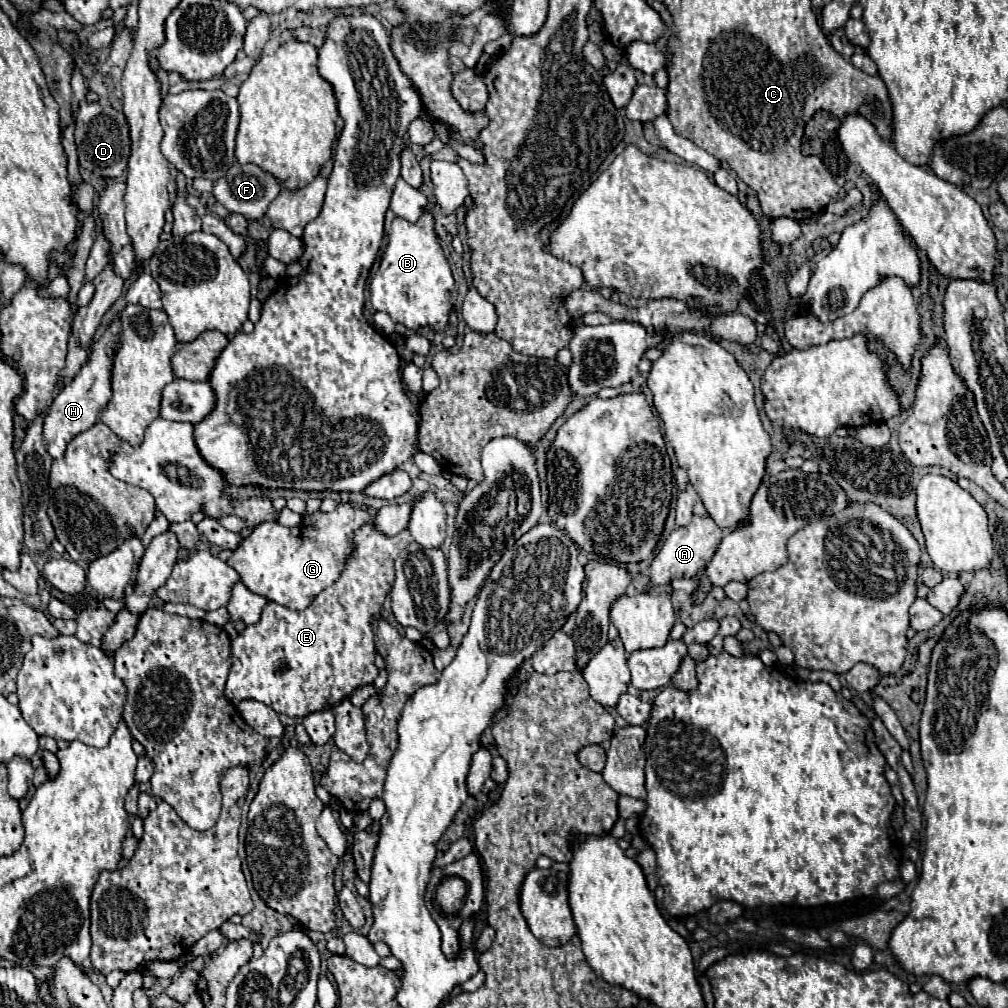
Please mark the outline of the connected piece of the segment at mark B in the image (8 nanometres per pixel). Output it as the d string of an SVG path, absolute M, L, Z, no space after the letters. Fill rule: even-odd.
M425 212L415 224L403 218L393 220L379 268L369 280L369 292L373 308L387 312L393 322L401 322L411 330L431 326L435 332L443 332L447 328L457 300L457 286L441 250L439 236L435 234L435 218L431 212Z

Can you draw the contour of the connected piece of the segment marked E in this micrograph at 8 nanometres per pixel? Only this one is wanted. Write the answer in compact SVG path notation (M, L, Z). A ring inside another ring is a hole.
M371 522L363 524L355 536L353 546L357 550L347 558L339 580L325 588L305 610L291 612L275 602L267 602L261 612L261 620L257 624L247 626L233 642L231 642L231 672L225 684L225 698L235 706L241 700L259 700L267 706L275 708L279 714L289 718L303 718L311 712L327 710L343 702L363 684L371 684L377 678L375 666L375 642L371 632L371 620L381 612L381 604L393 586L395 570L393 562L403 548L413 542L409 530L399 532L393 538L379 534Z

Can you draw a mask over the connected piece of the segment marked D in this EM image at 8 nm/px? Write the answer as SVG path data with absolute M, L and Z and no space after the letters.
M81 102L79 110L75 114L75 144L77 144L77 152L79 152L79 164L81 168L99 174L103 178L117 178L123 174L123 170L127 168L127 158L129 158L129 128L125 122L125 116L121 112L117 112L111 106L101 106L99 102Z

